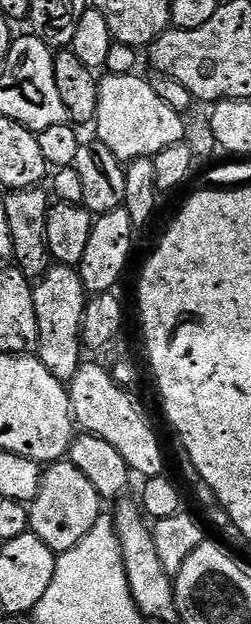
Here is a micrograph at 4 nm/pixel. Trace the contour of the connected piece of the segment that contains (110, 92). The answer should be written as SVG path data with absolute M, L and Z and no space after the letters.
M105 74L99 80L99 106L97 107L97 119L95 121L96 128L96 139L101 140L103 146L107 146L107 150L111 150L111 154L115 154L115 158L119 158L122 162L130 162L135 159L147 159L158 156L163 150L167 150L167 146L175 146L182 143L185 138L185 116L180 112L176 112L171 106L167 106L167 102L163 102L163 98L159 98L159 94L155 94L152 83L148 79L144 80L141 74L130 74L127 76L110 76Z

